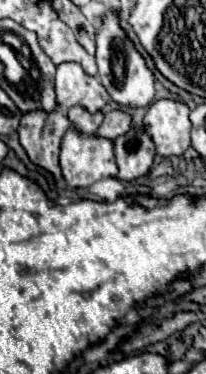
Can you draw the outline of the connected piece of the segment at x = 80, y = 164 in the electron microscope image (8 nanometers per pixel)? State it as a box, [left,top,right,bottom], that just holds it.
[60,128,118,188]

